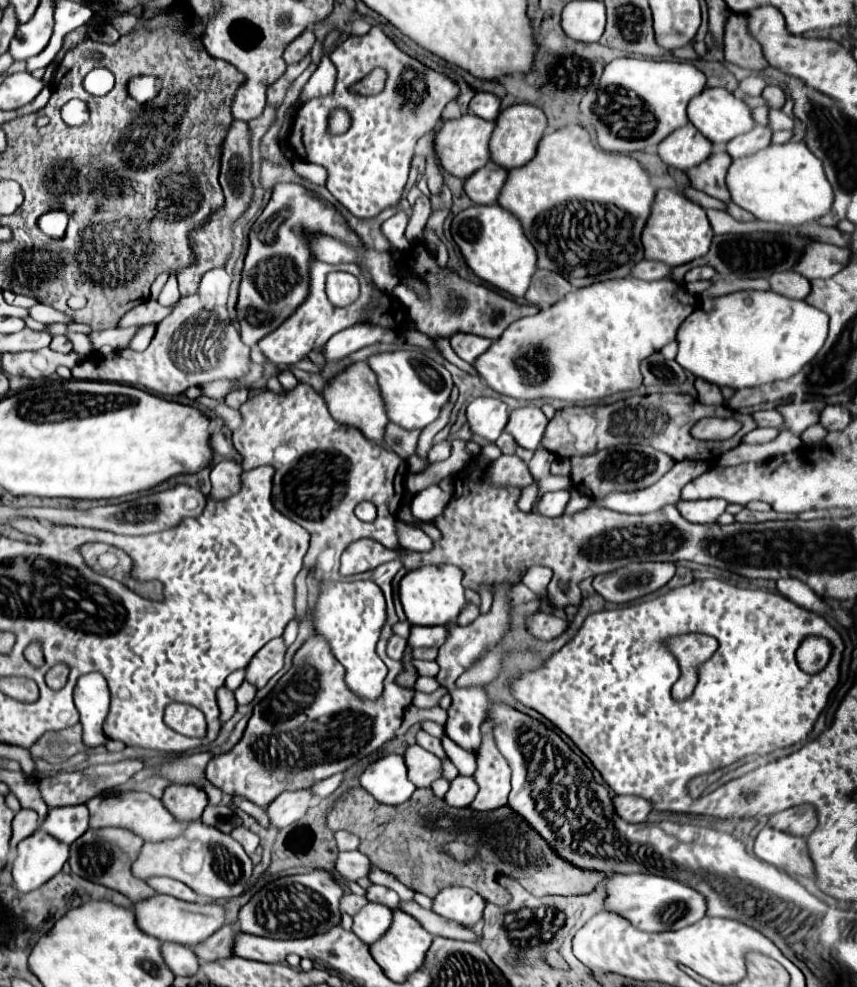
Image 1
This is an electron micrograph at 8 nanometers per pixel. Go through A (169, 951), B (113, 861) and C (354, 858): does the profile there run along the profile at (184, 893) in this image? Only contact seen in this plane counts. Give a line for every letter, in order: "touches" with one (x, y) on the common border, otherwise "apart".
A: apart
B: touches (150, 887)
C: apart

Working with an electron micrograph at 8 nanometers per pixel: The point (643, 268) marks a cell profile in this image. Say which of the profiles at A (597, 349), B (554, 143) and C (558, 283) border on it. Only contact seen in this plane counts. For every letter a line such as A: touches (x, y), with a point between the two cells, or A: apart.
A: touches (647, 280)
B: touches (634, 264)
C: apart

